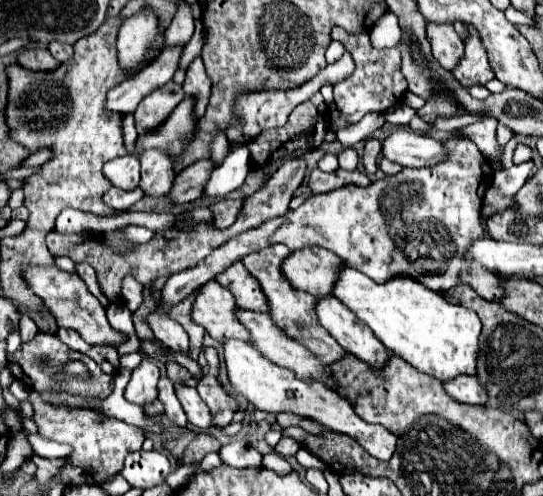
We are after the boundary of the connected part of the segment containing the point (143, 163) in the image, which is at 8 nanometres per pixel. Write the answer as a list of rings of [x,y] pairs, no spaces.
[[[156,148],[140,152],[140,172],[140,188],[146,196],[166,196],[170,192],[174,172],[168,152],[156,152]]]

